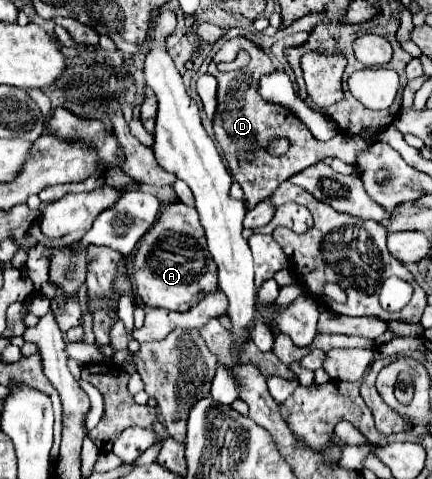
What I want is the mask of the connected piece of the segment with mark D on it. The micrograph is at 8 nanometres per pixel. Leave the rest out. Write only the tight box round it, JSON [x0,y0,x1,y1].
[209,36,369,208]

